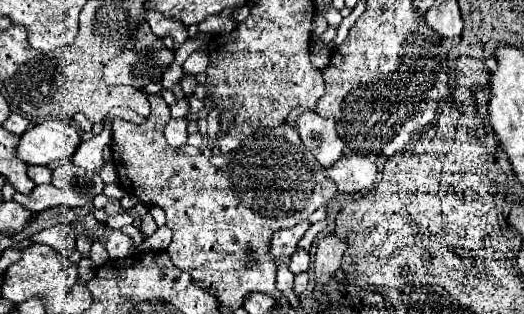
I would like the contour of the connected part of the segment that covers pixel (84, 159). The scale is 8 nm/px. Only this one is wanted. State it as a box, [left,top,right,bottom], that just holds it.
[73,123,111,173]

